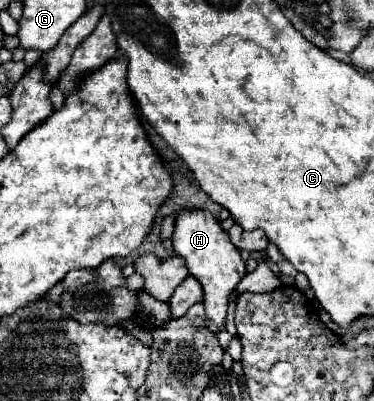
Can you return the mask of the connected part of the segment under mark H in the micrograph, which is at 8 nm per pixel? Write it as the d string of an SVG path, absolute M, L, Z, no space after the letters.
M179 208L175 216L175 230L173 230L171 242L173 242L175 254L185 258L189 274L195 276L203 286L203 304L205 304L209 330L213 332L223 330L229 294L245 276L245 262L241 258L241 252L231 244L219 220L209 210L201 210L201 208L191 208L191 210Z

